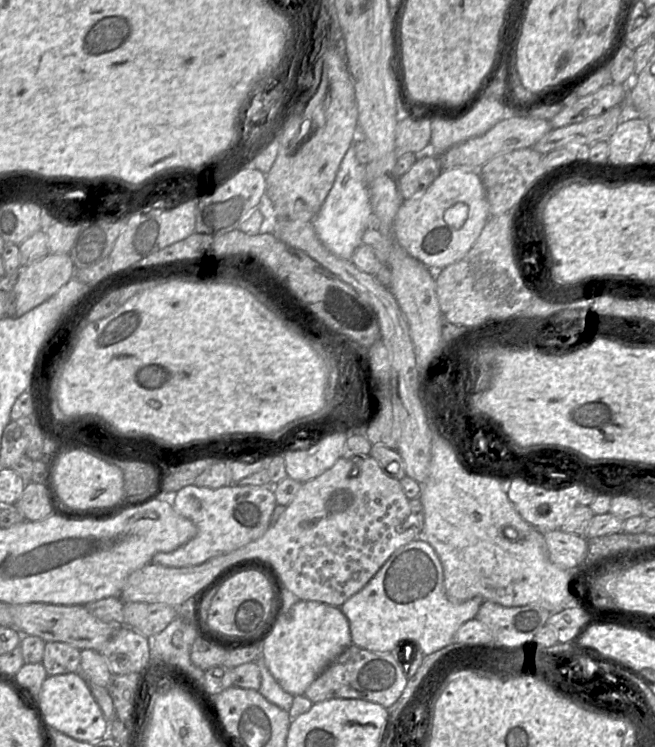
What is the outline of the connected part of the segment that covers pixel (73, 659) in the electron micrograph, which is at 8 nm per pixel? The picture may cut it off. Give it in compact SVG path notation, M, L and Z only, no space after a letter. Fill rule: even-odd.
M46 642L42 664L48 676L78 672L81 650L64 642Z

